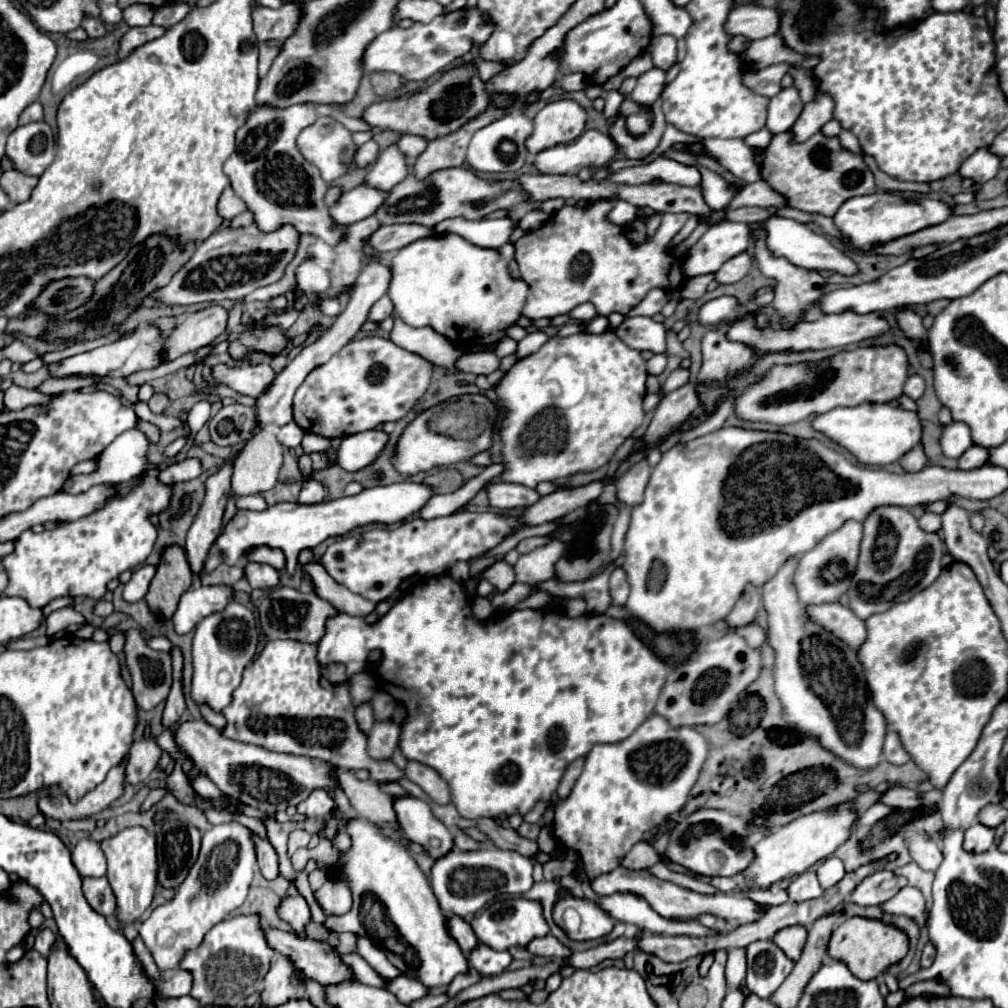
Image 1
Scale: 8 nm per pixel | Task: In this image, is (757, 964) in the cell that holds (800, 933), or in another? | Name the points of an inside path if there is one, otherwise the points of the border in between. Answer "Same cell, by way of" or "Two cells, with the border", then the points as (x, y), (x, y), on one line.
Two cells, with the border (773, 938), (773, 941), (784, 951), (784, 954), (786, 954), (786, 956), (790, 958), (790, 960), (793, 960), (795, 963)

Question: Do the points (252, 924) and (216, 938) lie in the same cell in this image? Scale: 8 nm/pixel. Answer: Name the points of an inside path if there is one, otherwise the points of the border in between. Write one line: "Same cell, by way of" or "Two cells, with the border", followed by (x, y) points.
Same cell, by way of (215, 932)

